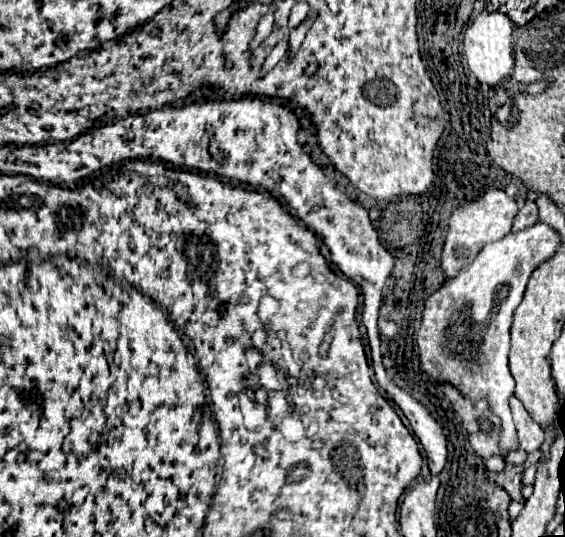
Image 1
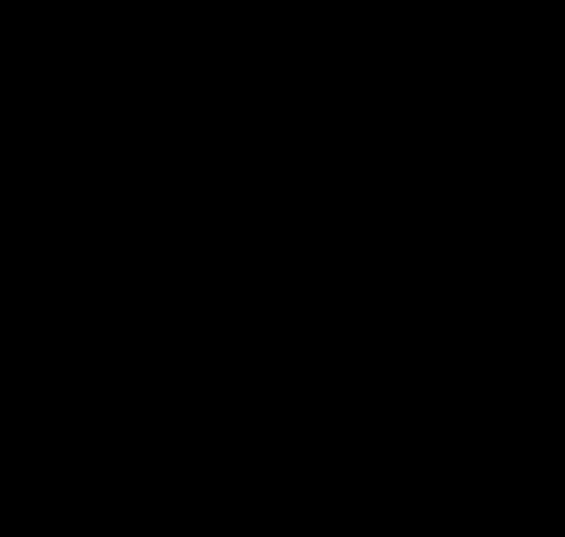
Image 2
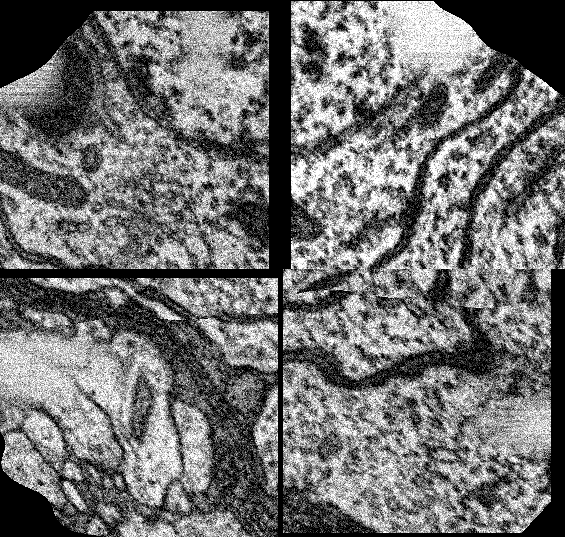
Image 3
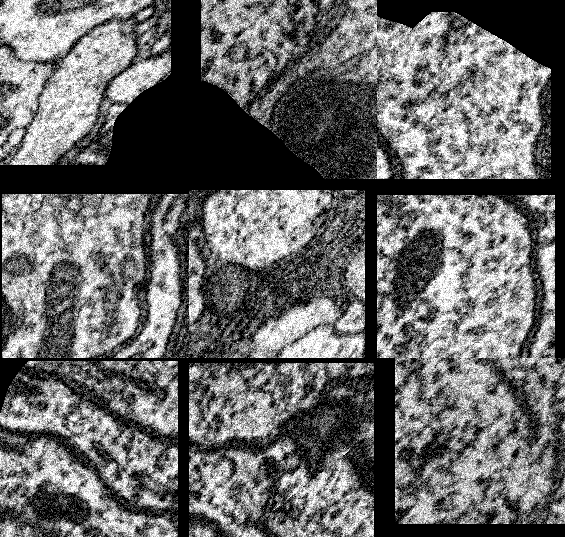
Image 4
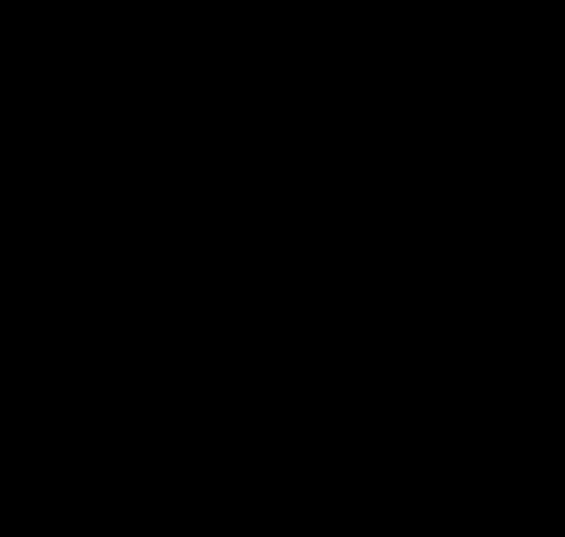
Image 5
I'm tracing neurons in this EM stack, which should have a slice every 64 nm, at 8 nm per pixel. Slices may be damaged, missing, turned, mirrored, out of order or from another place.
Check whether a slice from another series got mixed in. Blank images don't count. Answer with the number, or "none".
none

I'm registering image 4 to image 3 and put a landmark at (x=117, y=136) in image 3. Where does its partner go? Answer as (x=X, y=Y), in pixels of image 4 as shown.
(x=368, y=54)

